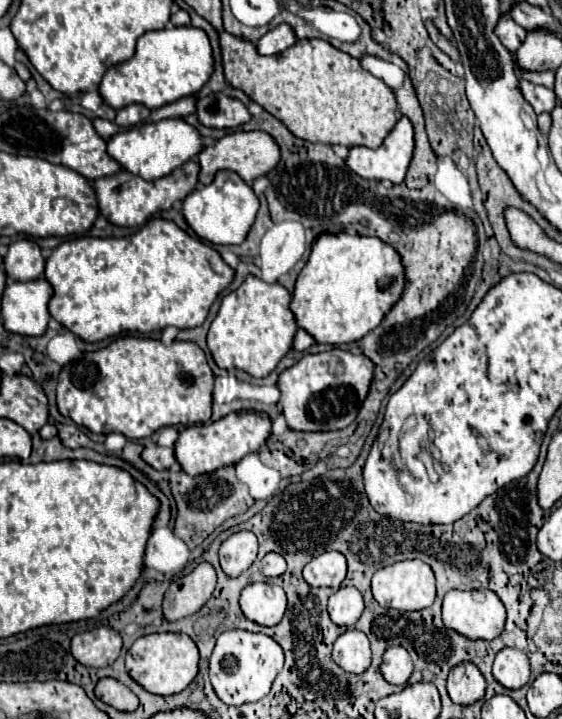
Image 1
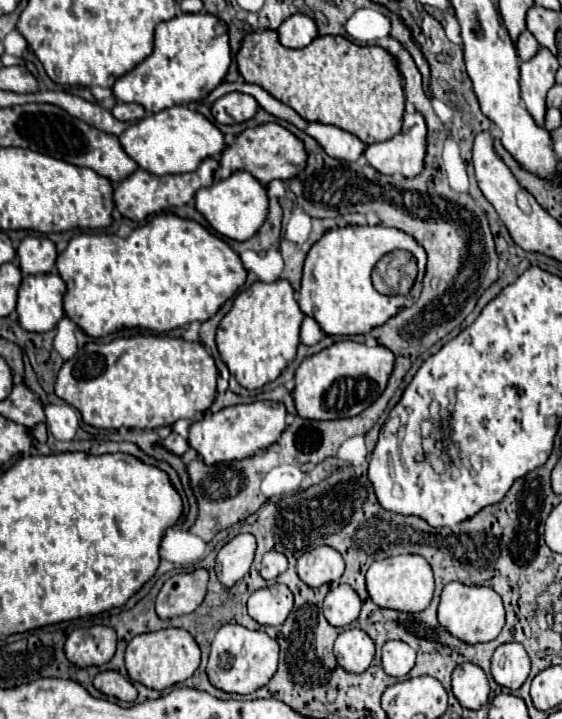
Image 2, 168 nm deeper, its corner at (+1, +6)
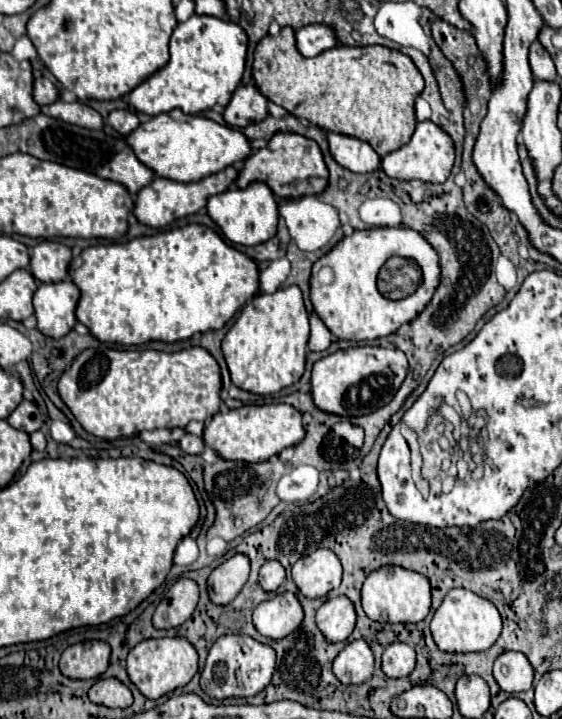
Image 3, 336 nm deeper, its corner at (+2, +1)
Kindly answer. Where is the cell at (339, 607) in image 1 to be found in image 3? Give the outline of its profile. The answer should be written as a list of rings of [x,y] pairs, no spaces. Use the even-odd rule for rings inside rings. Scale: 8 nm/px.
[[[337,596],[317,610],[315,620],[327,642],[343,642],[355,628],[355,608],[349,598]]]

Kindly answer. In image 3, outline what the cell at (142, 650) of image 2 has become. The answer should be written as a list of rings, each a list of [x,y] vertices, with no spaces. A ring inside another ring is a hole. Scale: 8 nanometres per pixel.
[[[185,638],[143,640],[127,656],[127,674],[145,698],[159,700],[161,696],[183,688],[197,674],[197,650]]]

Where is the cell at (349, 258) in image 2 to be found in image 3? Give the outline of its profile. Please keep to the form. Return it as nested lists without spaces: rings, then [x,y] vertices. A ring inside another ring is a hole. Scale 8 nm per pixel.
[[[407,226],[399,228],[369,228],[369,230],[355,230],[351,236],[343,238],[331,252],[327,252],[323,258],[319,258],[313,264],[311,274],[311,302],[319,318],[329,326],[329,330],[343,340],[375,340],[389,336],[397,332],[397,328],[405,322],[415,320],[425,306],[431,302],[441,278],[439,268],[439,254],[437,250],[417,232]],[[391,256],[403,256],[411,258],[419,264],[421,272],[425,274],[423,286],[417,290],[417,294],[403,298],[403,300],[387,300],[381,298],[375,280],[381,270],[381,266]],[[333,264],[335,280],[331,284],[319,284],[319,270],[323,266]]]

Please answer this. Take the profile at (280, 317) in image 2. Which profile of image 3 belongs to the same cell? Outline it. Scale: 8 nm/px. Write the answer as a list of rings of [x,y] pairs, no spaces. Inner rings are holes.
[[[299,286],[251,298],[223,338],[223,354],[233,384],[253,394],[273,394],[295,384],[305,372],[305,358],[309,352],[307,340],[309,316]]]

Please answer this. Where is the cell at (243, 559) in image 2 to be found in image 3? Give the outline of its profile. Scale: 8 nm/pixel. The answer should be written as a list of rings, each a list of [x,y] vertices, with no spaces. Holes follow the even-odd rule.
[[[235,554],[233,558],[225,560],[221,566],[217,566],[209,578],[207,578],[207,588],[209,588],[209,600],[213,604],[225,606],[229,604],[243,584],[247,582],[249,576],[249,558],[243,554]]]

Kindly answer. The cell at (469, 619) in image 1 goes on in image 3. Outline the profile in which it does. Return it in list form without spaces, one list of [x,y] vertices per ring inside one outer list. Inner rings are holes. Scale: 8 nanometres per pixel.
[[[455,588],[443,598],[441,606],[437,608],[437,612],[435,612],[433,620],[431,620],[431,634],[433,634],[435,644],[443,652],[461,654],[461,652],[487,650],[487,648],[491,648],[495,644],[495,640],[501,634],[501,616],[499,616],[497,608],[489,600],[477,596],[471,590]]]

